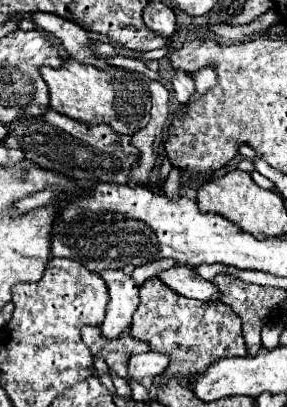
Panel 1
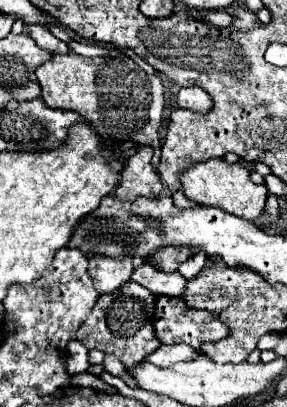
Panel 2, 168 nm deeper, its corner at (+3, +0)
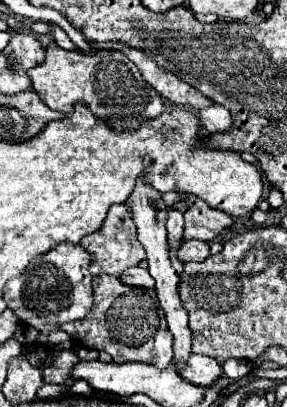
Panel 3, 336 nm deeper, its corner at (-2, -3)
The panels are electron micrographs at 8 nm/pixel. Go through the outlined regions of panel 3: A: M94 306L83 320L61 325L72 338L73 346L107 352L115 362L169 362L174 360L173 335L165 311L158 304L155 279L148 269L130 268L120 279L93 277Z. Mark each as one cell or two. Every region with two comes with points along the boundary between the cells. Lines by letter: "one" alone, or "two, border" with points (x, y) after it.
A: two, border (120, 279), (123, 283), (129, 285), (153, 289)

